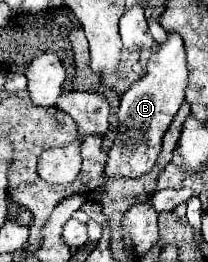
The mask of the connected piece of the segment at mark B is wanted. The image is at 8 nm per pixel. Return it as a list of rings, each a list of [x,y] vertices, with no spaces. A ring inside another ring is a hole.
[[[169,33],[167,41],[159,45],[149,63],[143,79],[133,83],[121,97],[119,105],[119,133],[109,149],[109,159],[105,163],[105,183],[115,177],[141,177],[153,169],[157,155],[161,151],[161,139],[169,129],[173,117],[185,101],[187,87],[187,63],[183,39],[177,33]]]

